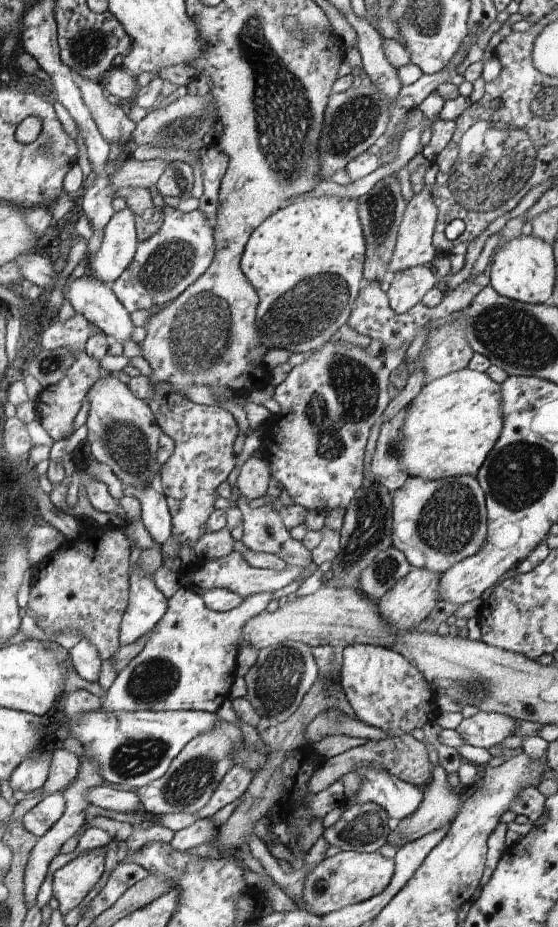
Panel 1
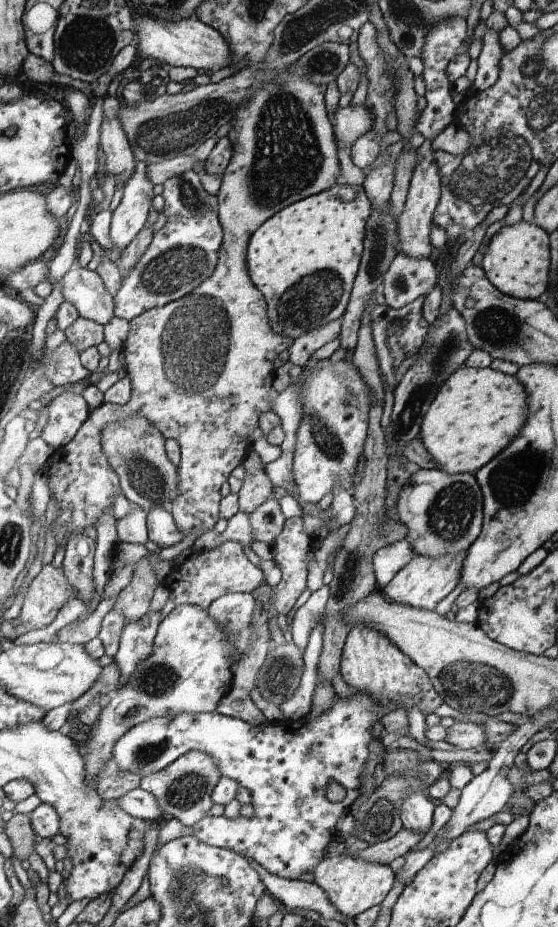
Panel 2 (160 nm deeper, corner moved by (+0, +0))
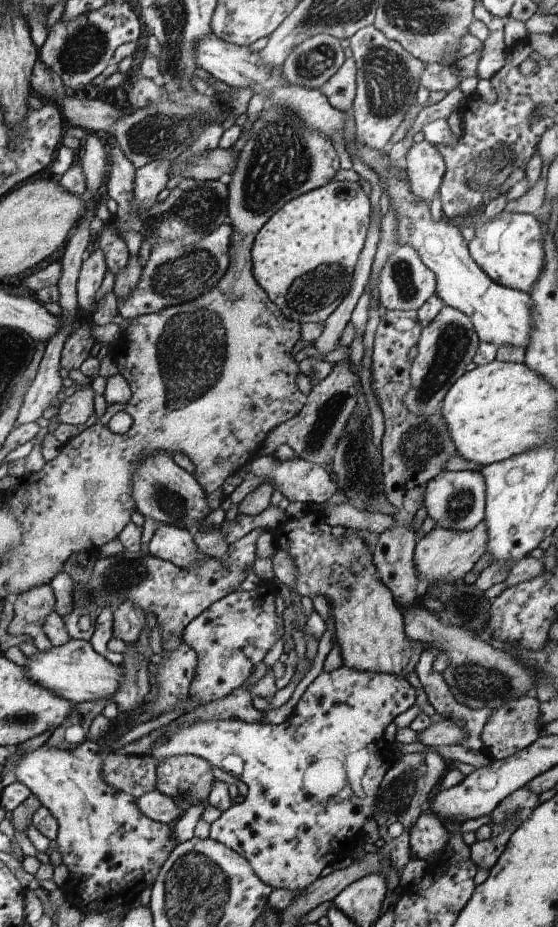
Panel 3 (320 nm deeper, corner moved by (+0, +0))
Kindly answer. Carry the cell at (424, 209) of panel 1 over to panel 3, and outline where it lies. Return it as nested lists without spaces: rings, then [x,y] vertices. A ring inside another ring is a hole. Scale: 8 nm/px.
[[[426,139],[413,143],[402,164],[407,170],[411,191],[431,201],[439,191],[445,173],[445,160],[437,146]]]

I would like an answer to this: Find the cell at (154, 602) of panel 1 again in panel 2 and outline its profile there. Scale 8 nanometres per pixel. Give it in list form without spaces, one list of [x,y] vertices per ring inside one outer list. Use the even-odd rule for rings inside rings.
[[[148,612],[148,626],[142,626],[140,621],[130,623],[124,626],[120,640],[120,650],[113,656],[114,661],[118,665],[120,671],[119,685],[124,686],[125,682],[130,679],[134,671],[153,653],[153,640],[157,635],[157,628],[161,623],[160,612]]]

